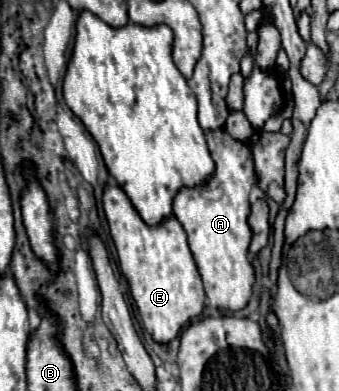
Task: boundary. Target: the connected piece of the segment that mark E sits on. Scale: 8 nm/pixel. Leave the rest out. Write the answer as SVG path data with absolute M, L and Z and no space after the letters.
M115 184L105 188L103 208L113 242L117 246L119 266L129 282L143 328L155 342L167 344L177 338L179 330L205 308L205 292L193 254L187 246L187 234L175 216L167 218L155 228L147 226L129 202L127 194Z

